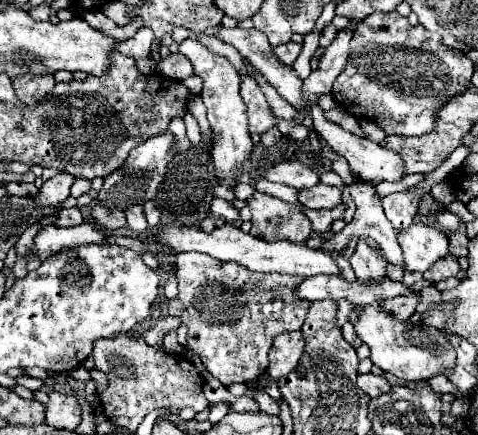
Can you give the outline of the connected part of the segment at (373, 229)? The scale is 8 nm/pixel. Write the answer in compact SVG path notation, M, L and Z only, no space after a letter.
M355 181L353 185L349 185L349 191L351 191L351 197L353 197L353 201L355 201L355 205L357 205L357 211L355 211L351 223L347 223L341 233L337 233L331 241L327 241L323 249L325 249L325 251L341 251L341 249L347 245L347 241L351 241L351 237L365 237L365 239L371 237L371 239L377 241L381 253L389 259L389 263L393 263L393 265L397 265L397 267L403 269L403 283L405 283L405 285L411 285L411 283L415 283L415 281L421 281L421 273L407 271L407 269L403 267L403 259L401 259L399 243L397 243L397 233L395 233L393 225L389 223L389 219L387 219L385 213L383 213L381 197L379 197L375 185L373 185L373 183L367 183L367 181Z

